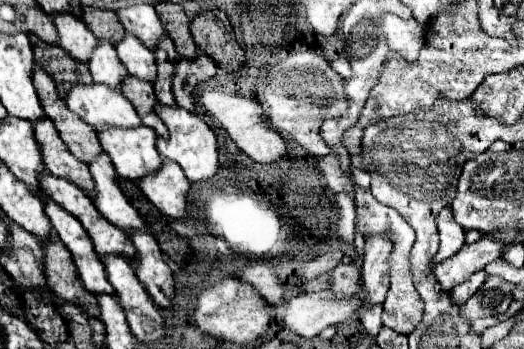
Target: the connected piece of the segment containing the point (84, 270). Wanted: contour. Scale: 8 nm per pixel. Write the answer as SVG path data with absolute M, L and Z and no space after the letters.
M46 198L46 202L44 202L44 210L46 210L46 216L50 218L56 234L60 236L64 246L70 250L72 260L78 268L78 276L80 276L82 284L86 286L86 290L90 290L92 294L96 294L96 292L114 294L114 288L110 286L110 282L106 278L104 266L94 252L90 236L86 234L86 230L82 230L82 224L78 224L78 220L74 220L72 214L66 214L50 198Z

